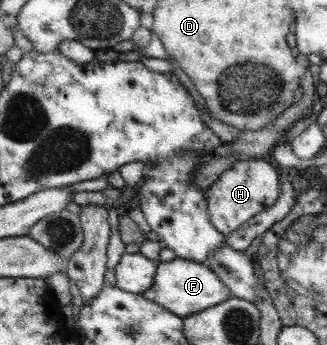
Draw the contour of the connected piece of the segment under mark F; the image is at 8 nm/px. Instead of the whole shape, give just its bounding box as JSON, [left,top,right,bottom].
[141,259,232,317]

